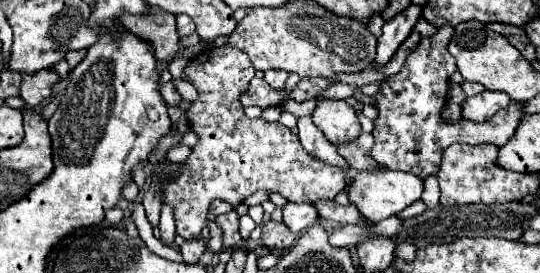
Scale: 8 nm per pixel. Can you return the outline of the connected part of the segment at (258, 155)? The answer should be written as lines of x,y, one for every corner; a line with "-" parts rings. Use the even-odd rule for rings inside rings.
210,48
210,50
206,50
206,52
202,52
202,54
198,54
196,58
192,58
190,62
188,62
188,66
184,68
184,74
190,78
190,82
196,86
196,90
198,90
198,98
192,102
192,106
190,106
190,110
188,110
188,118
190,118
190,124
192,124
192,130
198,134
198,144
192,148
192,154
190,154
190,158
184,162
184,164
180,164
178,166
178,174
176,176
170,176
170,174
166,174
166,178
170,178
170,182
164,186
164,202
168,202
168,204
172,204
174,206
174,210
176,210
176,234
180,234
180,236
184,236
186,240
196,240
198,238
198,234
200,234
200,230
207,226
206,212
208,212
208,208
210,208
210,202
212,200
224,200
224,202
228,202
228,204
232,204
232,206
240,206
250,194
254,194
256,190
270,190
270,192
276,192
280,195
284,196
288,202
316,202
316,200
332,200
338,192
342,192
344,190
344,176
340,176
340,172
336,172
336,168
328,168
328,164
320,164
320,160
312,160
312,156
308,156
306,152
304,152
304,148
302,148
302,144
300,144
300,140
298,140
298,136
296,134
292,134
288,128
284,128
282,124
270,124
270,122
266,122
262,116
260,118
248,118
246,114
244,114
244,108
242,108
242,104
240,104
240,96
244,94
244,90
248,90
248,82
254,78
254,66
252,66
252,62
248,60
248,56
244,54
244,52
240,52
240,50
234,50
234,48

